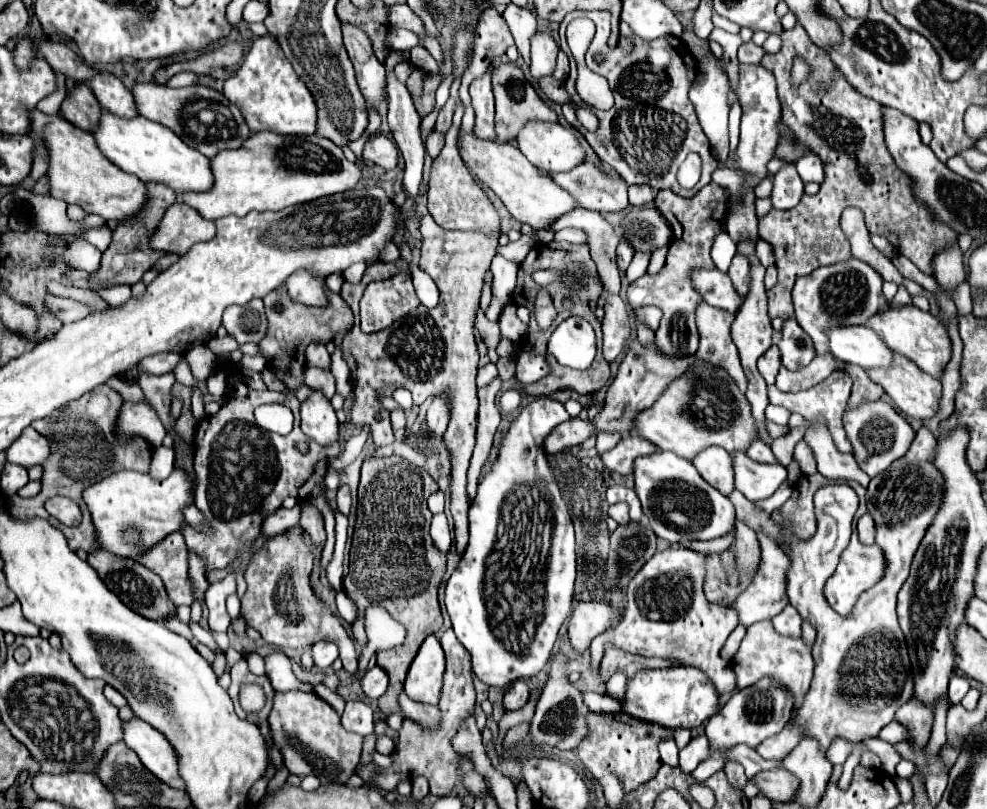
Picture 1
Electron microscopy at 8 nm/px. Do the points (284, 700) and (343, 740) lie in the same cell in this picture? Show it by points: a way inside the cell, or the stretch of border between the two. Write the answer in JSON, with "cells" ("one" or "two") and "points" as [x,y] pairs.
{"cells":"one","points":[[312,723]]}

